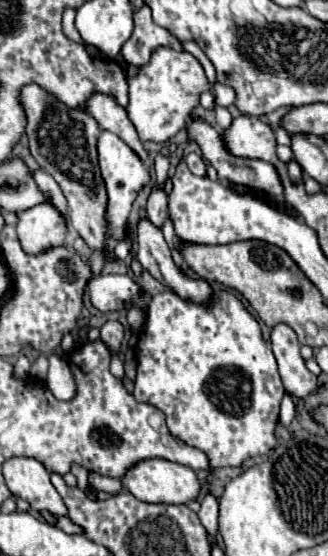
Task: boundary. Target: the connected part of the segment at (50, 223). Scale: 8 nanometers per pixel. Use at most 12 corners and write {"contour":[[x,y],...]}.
{"contour":[[46,204],[20,212],[16,232],[36,256],[62,246],[68,230]]}

